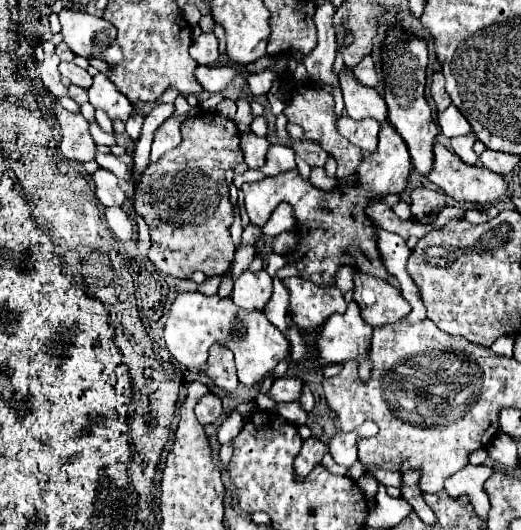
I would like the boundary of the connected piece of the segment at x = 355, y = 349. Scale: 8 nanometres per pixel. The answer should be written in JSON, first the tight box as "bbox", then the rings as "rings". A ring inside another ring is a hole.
{"bbox":[317,302,373,382],"rings":[[[349,302],[345,314],[333,314],[323,324],[323,332],[317,342],[319,362],[333,364],[333,362],[347,362],[357,358],[361,380],[367,382],[371,372],[371,362],[367,360],[371,336],[373,336],[373,328],[363,322],[359,314],[359,306],[355,302]]]}

